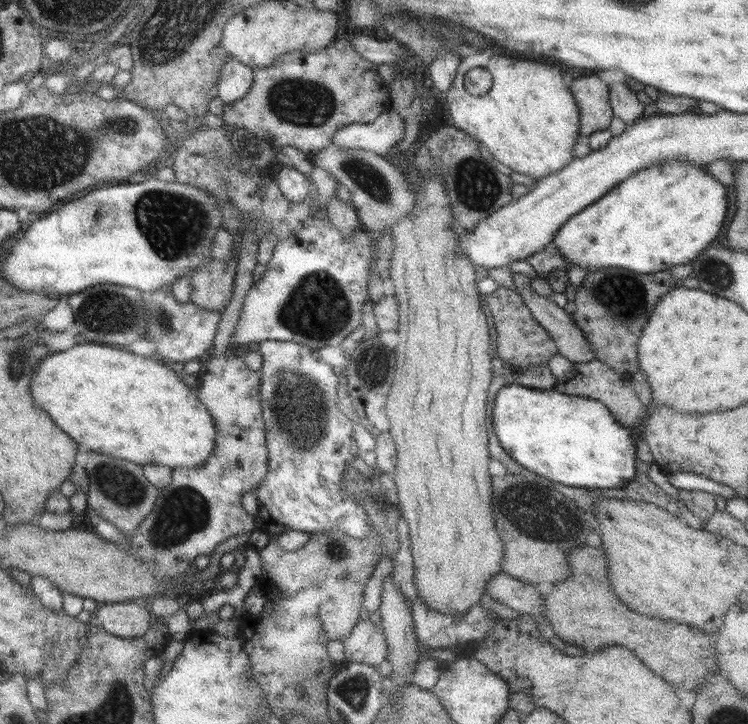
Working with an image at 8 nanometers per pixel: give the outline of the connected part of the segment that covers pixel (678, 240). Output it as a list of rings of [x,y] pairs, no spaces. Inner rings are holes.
[[[668,160],[667,162],[660,162],[647,168],[638,170],[635,174],[632,174],[629,178],[622,180],[619,184],[615,185],[609,192],[604,193],[601,198],[598,198],[595,202],[586,206],[583,210],[580,210],[577,214],[571,216],[564,222],[553,235],[551,239],[552,244],[555,245],[556,252],[564,258],[566,262],[565,268],[569,267],[572,263],[579,268],[591,268],[591,270],[599,268],[609,268],[609,266],[617,266],[617,268],[631,268],[633,272],[637,274],[649,274],[649,272],[661,272],[661,270],[669,270],[671,266],[677,266],[677,264],[687,264],[691,262],[719,232],[721,232],[721,226],[723,226],[723,218],[725,218],[725,212],[727,212],[727,199],[725,196],[726,188],[717,182],[704,168],[704,166],[697,166],[690,162],[683,162],[682,160]]]

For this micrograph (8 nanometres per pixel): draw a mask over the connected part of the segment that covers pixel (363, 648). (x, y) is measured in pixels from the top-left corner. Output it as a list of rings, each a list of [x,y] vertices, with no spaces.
[[[359,619],[342,641],[347,662],[359,662],[376,667],[386,660],[386,642],[382,628],[369,619]]]

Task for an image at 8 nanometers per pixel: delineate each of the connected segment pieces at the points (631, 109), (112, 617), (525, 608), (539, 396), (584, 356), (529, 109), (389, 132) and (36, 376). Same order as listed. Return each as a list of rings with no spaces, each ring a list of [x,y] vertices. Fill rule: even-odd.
[[[625,83],[608,86],[612,113],[620,118],[627,126],[642,118],[643,104],[639,102],[635,92],[629,90]]]
[[[136,600],[106,603],[94,610],[92,616],[95,624],[119,638],[139,638],[150,629],[154,621],[149,607]]]
[[[494,574],[491,580],[485,585],[484,594],[489,595],[493,601],[517,610],[522,614],[541,615],[544,612],[542,593],[534,585],[521,582],[518,578],[513,578],[509,574]]]
[[[513,382],[497,390],[490,415],[493,432],[509,457],[529,472],[551,482],[573,488],[621,488],[636,473],[633,441],[638,435],[637,430],[621,426],[601,402],[553,389],[525,388]]]
[[[512,273],[512,283],[513,289],[515,289],[515,292],[522,298],[531,316],[544,328],[545,332],[547,332],[549,337],[554,341],[559,355],[565,357],[571,364],[595,360],[593,359],[593,346],[587,343],[587,339],[583,337],[580,328],[575,325],[574,319],[571,319],[571,317],[569,317],[561,307],[555,305],[551,299],[539,296],[539,294],[531,288],[530,276]]]
[[[491,48],[462,58],[457,65],[451,86],[445,93],[447,114],[454,128],[465,132],[478,143],[484,144],[487,156],[505,164],[513,172],[534,178],[535,181],[555,174],[573,160],[573,146],[579,137],[579,109],[569,88],[565,87],[557,66],[539,64],[531,60],[513,60],[497,56]],[[470,68],[484,68],[491,73],[491,88],[483,96],[471,96],[463,88],[463,75]]]
[[[387,107],[370,123],[352,122],[341,128],[328,145],[337,145],[342,149],[358,148],[387,157],[389,150],[403,138],[403,133],[403,115]]]
[[[75,344],[71,346],[69,350],[65,352],[59,352],[59,354],[51,354],[47,358],[43,358],[37,366],[37,370],[33,372],[31,380],[29,381],[29,392],[31,392],[31,400],[35,406],[39,406],[41,410],[45,410],[51,420],[69,436],[73,438],[78,445],[83,444],[87,446],[89,450],[93,452],[99,452],[99,454],[109,454],[109,456],[115,456],[115,458],[123,459],[124,461],[131,461],[138,465],[145,464],[157,464],[159,466],[165,466],[171,468],[197,468],[205,464],[205,460],[211,456],[211,449],[214,443],[215,429],[213,421],[209,416],[205,407],[197,401],[196,392],[193,388],[193,383],[184,379],[184,377],[169,368],[165,368],[163,364],[157,360],[151,360],[151,358],[143,358],[143,356],[135,356],[131,352],[123,352],[123,350],[115,350],[115,347],[109,348],[109,345],[99,346],[97,344]]]

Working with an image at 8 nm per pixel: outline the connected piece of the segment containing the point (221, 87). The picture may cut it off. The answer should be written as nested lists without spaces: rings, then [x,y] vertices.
[[[229,58],[220,70],[217,97],[225,104],[235,102],[247,94],[252,82],[252,68]]]

